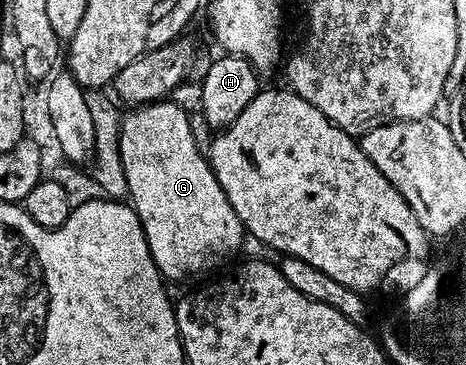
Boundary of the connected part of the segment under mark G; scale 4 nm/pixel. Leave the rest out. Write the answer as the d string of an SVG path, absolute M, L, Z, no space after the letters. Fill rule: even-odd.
M168 102L139 106L123 118L120 151L131 206L143 225L156 268L165 280L171 282L206 271L234 253L236 255L241 250L246 232L225 191L218 185L209 160L200 153L187 113L180 106Z

